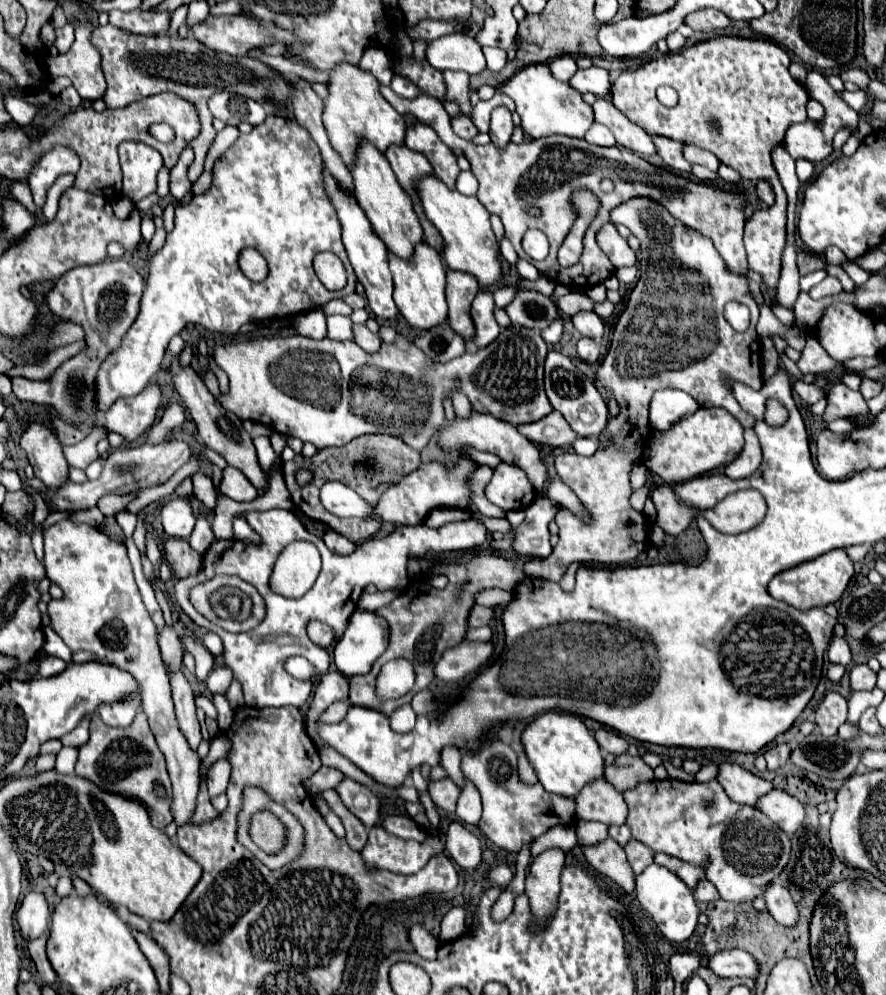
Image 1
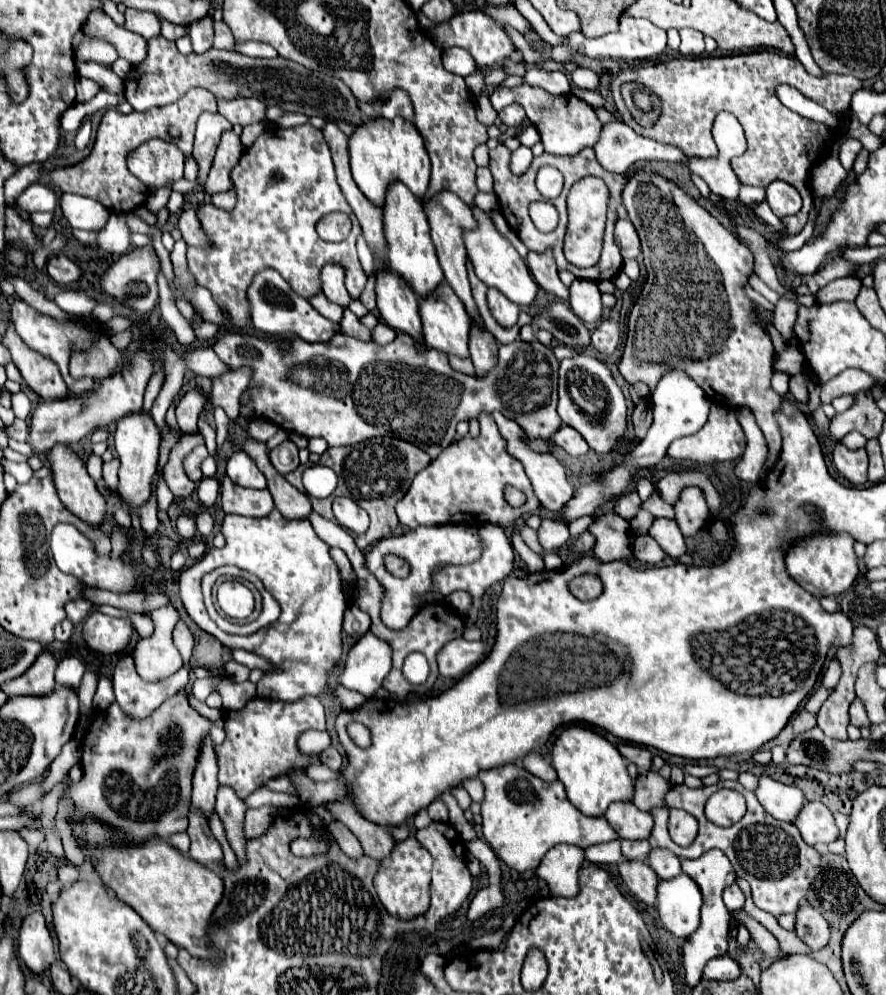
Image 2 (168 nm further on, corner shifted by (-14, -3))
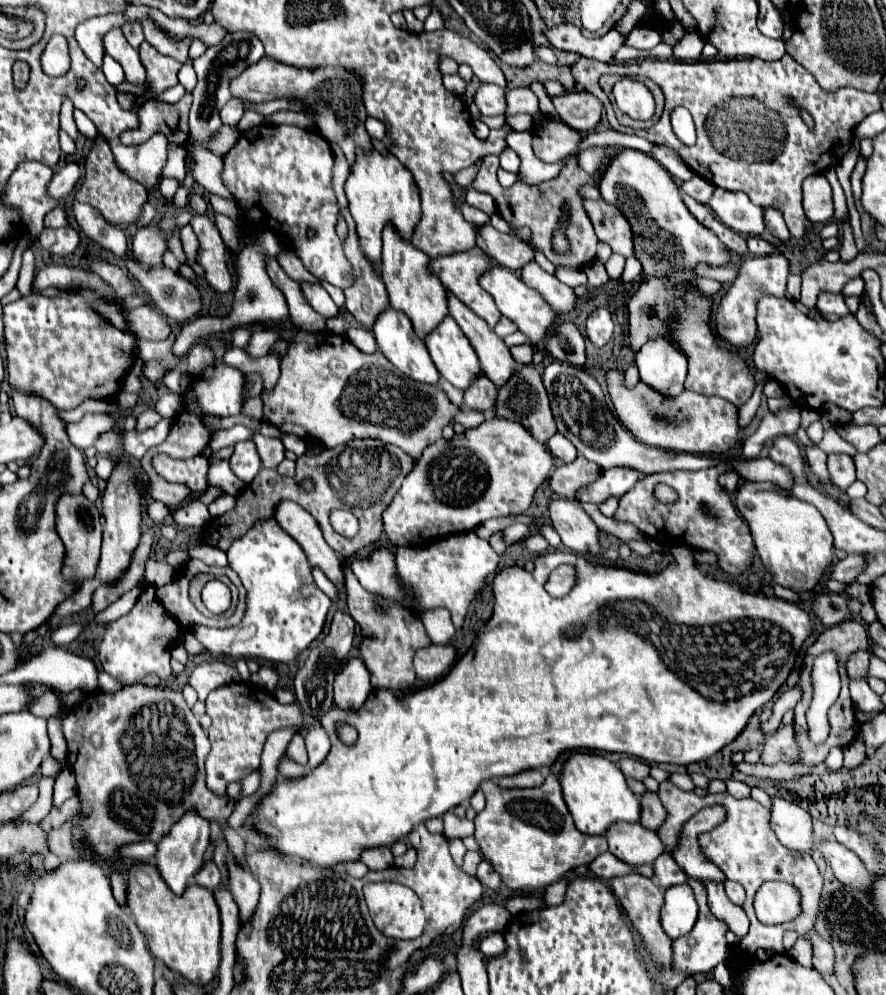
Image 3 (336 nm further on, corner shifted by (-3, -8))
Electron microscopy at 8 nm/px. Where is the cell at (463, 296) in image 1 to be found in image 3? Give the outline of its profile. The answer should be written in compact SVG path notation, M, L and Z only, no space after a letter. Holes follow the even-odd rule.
M480 374L478 380L464 392L464 404L476 412L494 412L496 386Z

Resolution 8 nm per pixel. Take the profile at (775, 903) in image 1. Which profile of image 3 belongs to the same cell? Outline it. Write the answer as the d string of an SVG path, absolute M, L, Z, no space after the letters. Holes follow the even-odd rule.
M810 932L806 938L814 944L814 968L822 974L834 974L834 952L832 946L818 934Z

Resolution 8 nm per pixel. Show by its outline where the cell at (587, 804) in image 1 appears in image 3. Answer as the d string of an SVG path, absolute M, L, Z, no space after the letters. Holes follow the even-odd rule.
M616 822L606 832L608 852L630 866L654 864L660 854L664 854L664 844L660 836L646 830L642 824Z

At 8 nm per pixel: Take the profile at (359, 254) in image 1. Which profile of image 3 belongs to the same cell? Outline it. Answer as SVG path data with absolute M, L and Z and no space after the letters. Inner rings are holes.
M386 308L386 310L378 316L372 332L374 332L376 344L378 344L378 348L382 350L382 354L384 354L402 374L410 376L412 380L420 380L420 382L424 382L424 384L432 384L432 386L438 384L440 374L438 374L438 370L434 368L434 362L432 362L432 358L430 358L426 346L420 344L420 340L416 338L414 328L412 328L412 322L410 322L402 312L398 312L398 310L394 310L394 308Z

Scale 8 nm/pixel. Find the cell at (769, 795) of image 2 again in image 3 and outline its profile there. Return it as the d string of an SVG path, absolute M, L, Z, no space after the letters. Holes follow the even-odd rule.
M772 798L772 828L778 840L792 852L810 854L814 848L812 816L794 802Z

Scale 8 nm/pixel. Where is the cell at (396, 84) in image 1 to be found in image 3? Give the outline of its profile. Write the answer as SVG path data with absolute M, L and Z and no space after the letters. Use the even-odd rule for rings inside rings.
M368 118L366 120L366 130L368 130L370 138L374 138L374 140L382 140L386 136L384 124L380 120L376 120L376 118Z

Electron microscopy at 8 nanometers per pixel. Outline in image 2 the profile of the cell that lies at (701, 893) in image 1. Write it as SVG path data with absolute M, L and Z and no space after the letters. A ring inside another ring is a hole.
M733 883L733 885L729 885L729 887L723 891L723 901L725 901L725 905L727 905L729 911L737 911L737 909L743 907L745 895L743 895L743 891L739 889L739 885Z

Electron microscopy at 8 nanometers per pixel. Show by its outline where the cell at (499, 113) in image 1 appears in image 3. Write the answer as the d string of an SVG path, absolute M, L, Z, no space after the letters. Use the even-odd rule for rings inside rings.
M480 82L476 94L474 94L474 104L484 116L496 116L504 114L506 110L506 98L504 98L504 88L496 84L484 84Z

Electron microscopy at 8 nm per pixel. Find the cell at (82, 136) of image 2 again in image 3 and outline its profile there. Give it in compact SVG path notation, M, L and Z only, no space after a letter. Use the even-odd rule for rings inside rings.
M68 162L50 182L50 194L54 198L62 198L64 194L74 190L74 186L80 182L80 176L80 166L76 162Z

